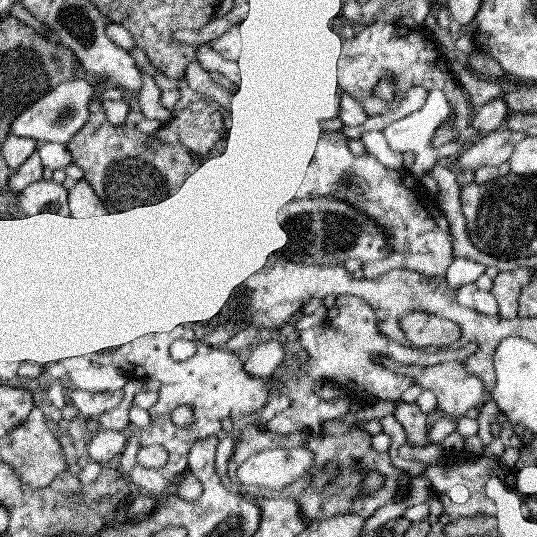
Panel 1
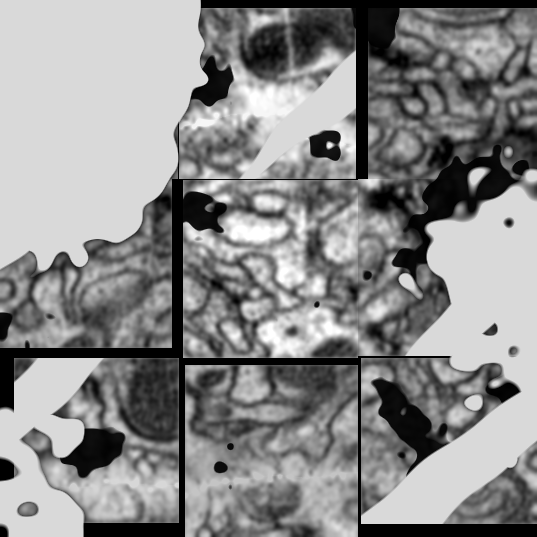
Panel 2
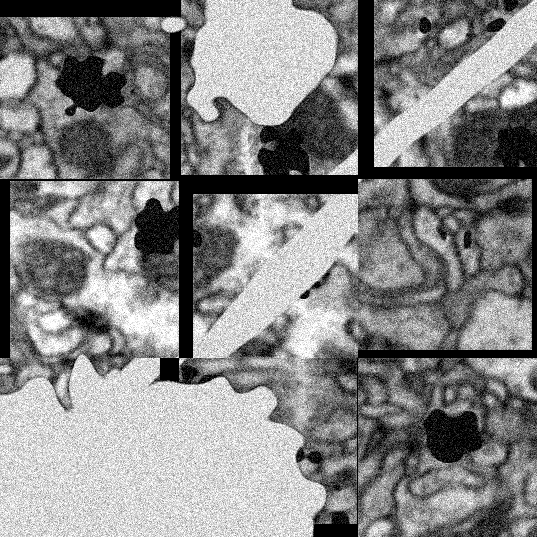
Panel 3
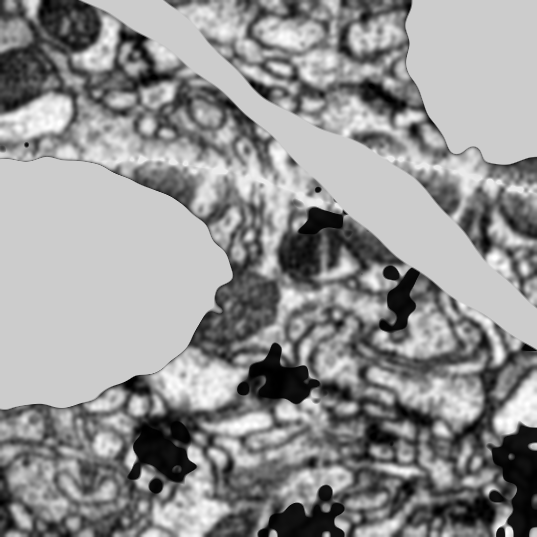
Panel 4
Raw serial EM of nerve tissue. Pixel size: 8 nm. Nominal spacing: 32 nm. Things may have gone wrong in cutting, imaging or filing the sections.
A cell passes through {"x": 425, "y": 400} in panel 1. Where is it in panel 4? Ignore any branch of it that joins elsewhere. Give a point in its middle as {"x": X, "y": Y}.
{"x": 439, "y": 430}

